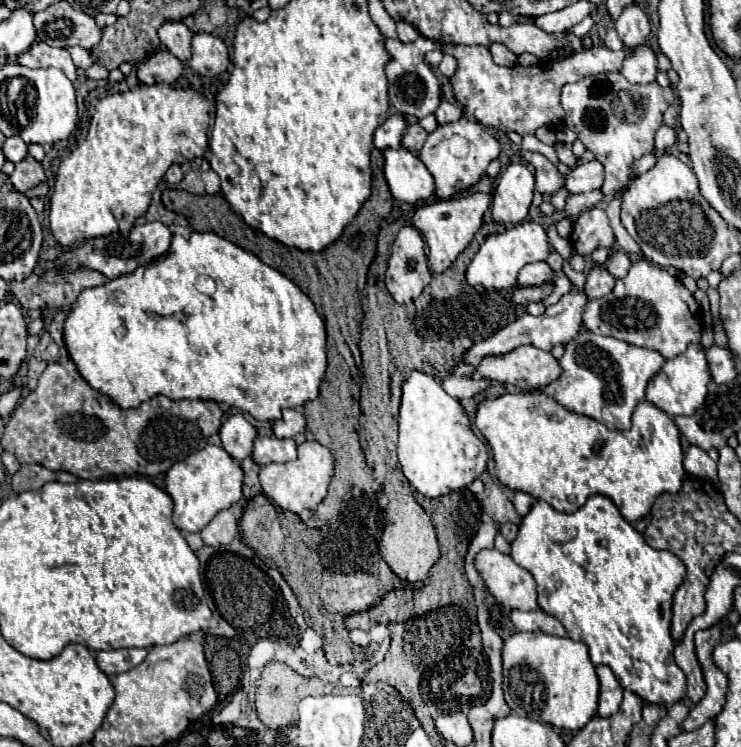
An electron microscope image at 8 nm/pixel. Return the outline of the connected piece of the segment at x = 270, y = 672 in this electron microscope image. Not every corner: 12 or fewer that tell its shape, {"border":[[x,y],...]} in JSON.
{"border":[[267,663],[255,707],[269,729],[297,721],[305,695],[323,693],[319,679],[285,663]]}

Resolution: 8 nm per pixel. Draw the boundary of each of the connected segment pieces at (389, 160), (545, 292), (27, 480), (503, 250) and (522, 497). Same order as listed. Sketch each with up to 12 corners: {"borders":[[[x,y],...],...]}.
{"borders":[[[385,149],[391,195],[419,203],[435,193],[435,181],[407,149]],[[553,283],[539,287],[517,287],[513,301],[527,305],[543,301],[553,291]],[[21,465],[11,477],[17,493],[41,489],[47,481],[75,483],[67,471]],[[535,221],[489,235],[467,267],[469,285],[509,289],[523,265],[545,261]],[[517,491],[513,505],[517,513],[529,513],[533,505],[533,497]]]}

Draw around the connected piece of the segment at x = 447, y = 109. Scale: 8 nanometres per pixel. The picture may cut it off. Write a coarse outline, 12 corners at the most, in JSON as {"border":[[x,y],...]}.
{"border":[[441,101],[435,111],[439,125],[455,123],[463,115],[457,105]]}

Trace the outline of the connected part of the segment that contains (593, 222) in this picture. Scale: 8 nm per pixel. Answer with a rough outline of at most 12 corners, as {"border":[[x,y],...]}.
{"border":[[601,207],[583,211],[569,241],[581,257],[611,249],[615,235]]}

